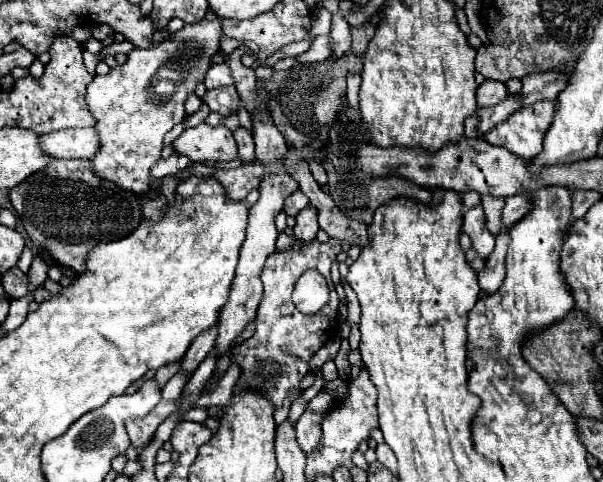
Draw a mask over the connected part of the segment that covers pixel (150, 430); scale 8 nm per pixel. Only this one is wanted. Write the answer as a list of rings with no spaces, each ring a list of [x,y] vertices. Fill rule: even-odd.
[[[160,401],[156,405],[156,411],[152,411],[148,417],[142,417],[140,421],[128,421],[128,437],[132,441],[132,445],[136,447],[138,455],[146,449],[146,445],[152,441],[156,427],[164,421],[164,417],[168,417],[168,413],[172,413],[172,409],[176,409],[176,401]]]

